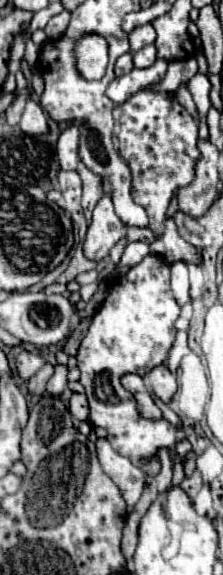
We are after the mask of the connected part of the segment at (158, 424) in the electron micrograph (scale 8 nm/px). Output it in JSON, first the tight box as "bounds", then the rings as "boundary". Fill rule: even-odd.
{"bounds":[77,255,181,479],"boundary":[[[147,255],[139,265],[131,267],[125,275],[121,275],[109,289],[103,305],[97,309],[97,313],[93,315],[91,327],[85,335],[85,339],[79,345],[77,351],[77,367],[81,371],[81,385],[85,387],[85,395],[89,399],[89,423],[93,427],[103,427],[107,431],[107,439],[113,445],[113,449],[123,455],[133,459],[133,463],[141,469],[145,469],[149,473],[149,479],[155,477],[161,469],[159,459],[151,459],[145,463],[147,457],[155,455],[159,447],[173,447],[177,433],[175,427],[171,423],[167,423],[165,419],[161,421],[149,421],[143,419],[137,411],[136,401],[133,395],[129,395],[129,391],[123,389],[121,385],[121,377],[129,375],[129,373],[137,373],[137,375],[147,375],[151,369],[155,369],[155,365],[163,365],[169,357],[169,351],[173,347],[175,341],[175,321],[181,315],[181,307],[173,297],[173,291],[169,287],[169,263],[165,263],[161,257],[157,255]]]}

